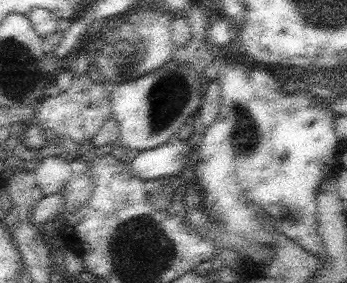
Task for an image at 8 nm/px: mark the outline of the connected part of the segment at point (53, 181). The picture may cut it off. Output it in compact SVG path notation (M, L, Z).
M49 156L39 163L35 172L37 187L44 196L60 192L72 180L71 164L61 156Z

